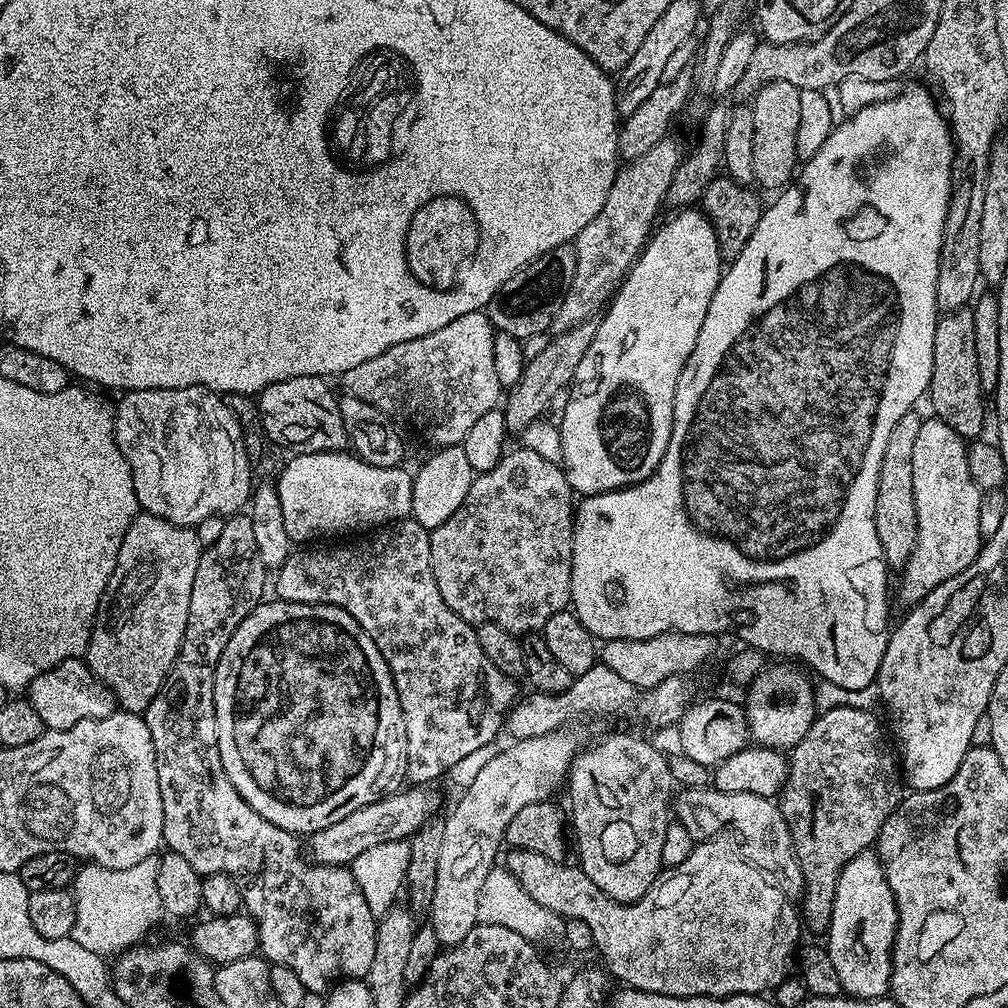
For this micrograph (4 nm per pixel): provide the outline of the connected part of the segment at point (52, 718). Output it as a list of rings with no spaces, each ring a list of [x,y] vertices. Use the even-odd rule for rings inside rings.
[[[83,659],[63,660],[58,666],[38,674],[26,689],[26,698],[38,710],[45,729],[57,732],[66,730],[83,720],[106,718],[117,711],[116,696],[88,669]]]

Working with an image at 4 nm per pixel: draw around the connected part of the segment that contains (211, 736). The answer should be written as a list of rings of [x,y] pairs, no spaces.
[[[237,514],[227,517],[222,526],[222,534],[218,537],[218,542],[214,542],[214,546],[205,548],[200,553],[198,570],[194,570],[194,590],[190,590],[190,614],[186,618],[186,630],[182,638],[180,653],[177,654],[176,661],[172,664],[172,669],[168,672],[163,686],[158,690],[158,694],[153,698],[150,706],[142,715],[146,726],[150,730],[150,738],[154,742],[154,754],[156,755],[156,765],[158,766],[158,790],[162,794],[162,814],[164,815],[163,843],[171,851],[178,853],[182,858],[186,858],[190,862],[190,866],[196,872],[199,872],[202,877],[220,872],[223,876],[228,876],[236,881],[237,886],[240,887],[240,898],[243,907],[246,909],[247,915],[251,916],[252,921],[256,924],[256,933],[260,939],[259,955],[273,965],[294,970],[294,974],[298,974],[298,978],[302,978],[302,986],[305,992],[324,994],[333,985],[345,978],[367,977],[374,959],[374,942],[376,941],[376,922],[378,918],[372,913],[370,906],[366,906],[366,898],[362,895],[362,890],[354,878],[351,867],[338,864],[317,864],[309,862],[307,859],[304,861],[300,857],[302,844],[301,841],[300,844],[296,841],[299,840],[297,833],[287,832],[270,822],[266,822],[266,818],[262,818],[262,814],[258,814],[258,810],[254,810],[246,803],[242,798],[242,794],[238,794],[238,790],[234,790],[234,782],[230,782],[230,778],[224,772],[222,758],[218,750],[216,711],[214,710],[216,667],[222,658],[222,650],[226,650],[226,642],[230,642],[234,630],[238,630],[238,626],[242,626],[242,622],[265,599],[264,576],[266,576],[266,569],[258,558],[258,545],[254,543],[254,526],[252,525],[251,515]]]

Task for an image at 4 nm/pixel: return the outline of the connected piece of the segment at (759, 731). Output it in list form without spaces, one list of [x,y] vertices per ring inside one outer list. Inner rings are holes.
[[[776,662],[760,671],[747,685],[748,701],[743,701],[746,731],[757,745],[791,750],[810,730],[817,718],[816,689],[796,667],[788,662]]]

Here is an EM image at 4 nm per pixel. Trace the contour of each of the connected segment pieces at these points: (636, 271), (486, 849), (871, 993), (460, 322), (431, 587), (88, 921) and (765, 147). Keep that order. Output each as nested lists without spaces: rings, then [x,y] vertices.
[[[680,210],[653,231],[623,283],[599,317],[590,350],[578,362],[569,391],[565,417],[559,430],[562,467],[573,493],[597,496],[640,484],[654,474],[672,437],[674,398],[678,378],[698,342],[698,330],[706,322],[710,298],[722,275],[722,257],[715,228],[700,210]]]
[[[567,727],[554,730],[550,734],[542,734],[542,738],[526,738],[509,743],[509,748],[500,748],[482,766],[481,772],[463,789],[460,801],[452,808],[448,817],[443,817],[443,845],[439,853],[437,882],[434,887],[433,902],[430,907],[430,926],[436,932],[441,945],[454,946],[470,934],[478,923],[478,894],[482,890],[482,882],[486,882],[486,874],[494,871],[492,864],[501,855],[500,848],[504,844],[506,826],[510,826],[510,818],[518,814],[528,804],[536,804],[539,800],[547,800],[556,787],[563,785],[568,779],[568,769],[576,760],[576,753],[581,751],[582,743]]]
[[[865,850],[850,858],[850,862],[846,862],[846,866],[840,871],[838,890],[834,890],[834,910],[826,933],[830,962],[834,962],[843,995],[853,996],[859,1000],[879,1000],[889,995],[892,982],[892,944],[896,940],[896,927],[899,921],[896,899],[890,882],[886,882],[880,857],[875,851]]]
[[[487,311],[462,314],[462,318],[446,322],[442,330],[410,338],[410,342],[398,342],[398,346],[390,346],[378,358],[343,372],[343,395],[374,406],[405,429],[421,432],[437,449],[463,445],[474,422],[502,400],[494,370],[496,334]]]
[[[409,518],[349,540],[352,540],[349,544],[328,542],[323,546],[300,546],[289,551],[284,565],[274,572],[274,596],[286,602],[332,604],[346,610],[346,614],[350,614],[350,618],[354,618],[354,622],[370,634],[374,646],[378,646],[382,658],[386,658],[386,666],[392,672],[392,681],[400,695],[400,709],[406,722],[404,775],[407,783],[428,786],[439,776],[446,775],[448,771],[451,773],[466,754],[474,754],[474,750],[495,741],[495,736],[505,727],[508,709],[518,699],[517,681],[502,674],[502,670],[498,670],[494,662],[482,654],[476,628],[442,602],[442,594],[438,594],[438,582],[434,582],[434,570],[430,566],[429,529]]]
[[[156,856],[138,862],[138,866],[126,866],[126,870],[110,870],[101,864],[85,863],[70,885],[76,907],[71,940],[105,958],[139,945],[143,941],[140,939],[162,916],[157,887],[158,868]]]
[[[772,80],[751,101],[754,114],[754,181],[757,185],[780,190],[797,175],[799,97],[798,86],[790,86],[790,82],[785,80]]]

